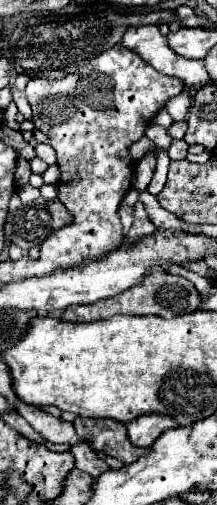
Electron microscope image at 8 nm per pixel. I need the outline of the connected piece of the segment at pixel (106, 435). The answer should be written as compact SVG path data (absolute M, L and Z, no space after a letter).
M76 417L74 427L76 427L76 433L82 439L88 439L96 451L116 457L126 465L130 465L130 463L138 461L142 455L150 453L150 449L134 447L126 435L126 425L122 425L114 419Z

